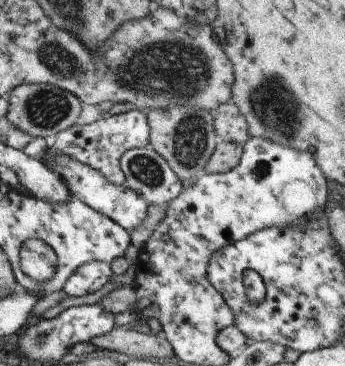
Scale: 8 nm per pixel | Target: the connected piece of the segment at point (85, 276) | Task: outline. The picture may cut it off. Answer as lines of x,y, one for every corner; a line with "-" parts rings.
92,261
79,266
67,282
63,290
68,296
84,296
100,290
106,282
110,281
113,272
110,263

